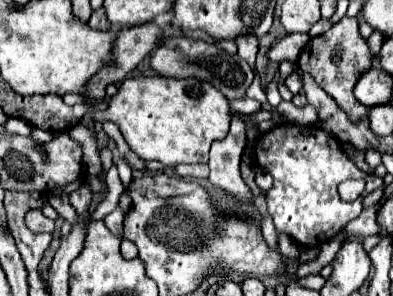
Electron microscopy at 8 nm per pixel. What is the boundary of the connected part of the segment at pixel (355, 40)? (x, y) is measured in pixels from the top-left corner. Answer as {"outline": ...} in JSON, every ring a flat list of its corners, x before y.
{"outline":[[343,16,341,22,333,24,323,36,309,40,307,48,299,56,299,68,303,72,309,72,315,82,351,116,351,120,359,120,367,116,367,108,353,96,353,86,359,76,373,66,373,60,375,54,369,50,367,40,359,34,357,18]]}

